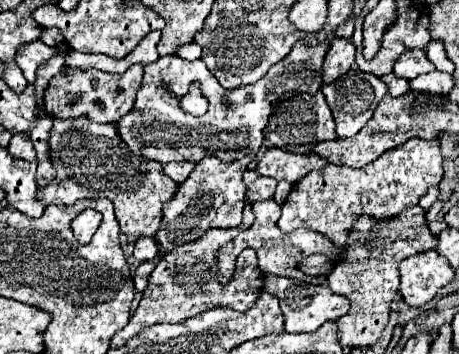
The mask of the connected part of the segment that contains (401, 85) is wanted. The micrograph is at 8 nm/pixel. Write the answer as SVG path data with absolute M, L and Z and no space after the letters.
M386 74L386 76L382 76L380 80L388 86L388 92L390 92L392 96L402 96L402 94L406 94L406 92L410 90L410 88L408 88L408 80L402 80L402 78L394 76L394 74Z

